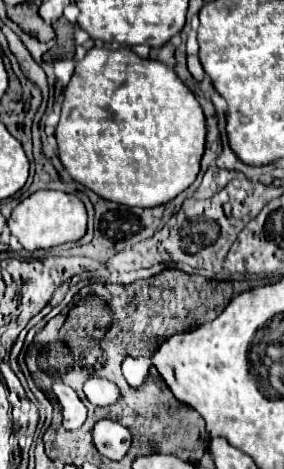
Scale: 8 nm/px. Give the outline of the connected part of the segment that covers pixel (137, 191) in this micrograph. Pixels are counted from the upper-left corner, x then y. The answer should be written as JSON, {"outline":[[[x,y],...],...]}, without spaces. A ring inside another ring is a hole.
{"outline":[[[91,48],[87,52],[87,56],[77,62],[75,72],[71,76],[71,82],[65,88],[65,100],[61,104],[61,120],[59,120],[57,130],[55,130],[59,160],[65,168],[65,172],[75,182],[83,184],[85,188],[93,190],[97,196],[101,196],[105,200],[125,204],[125,206],[161,206],[161,204],[173,200],[185,188],[189,188],[199,174],[199,162],[201,162],[201,156],[205,152],[205,116],[203,116],[203,110],[201,110],[199,102],[195,100],[193,92],[179,80],[179,76],[171,68],[167,68],[165,64],[151,60],[151,58],[137,60],[137,58],[127,58],[127,56],[135,56],[131,48],[123,48],[123,50]]]}

